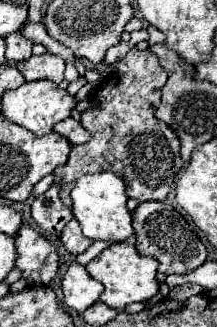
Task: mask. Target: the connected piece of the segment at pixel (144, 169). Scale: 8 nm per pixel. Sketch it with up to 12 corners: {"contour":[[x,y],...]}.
{"contour":[[130,49],[92,91],[92,139],[54,169],[60,199],[98,171],[140,203],[166,199],[184,167],[154,117],[168,73]]}

